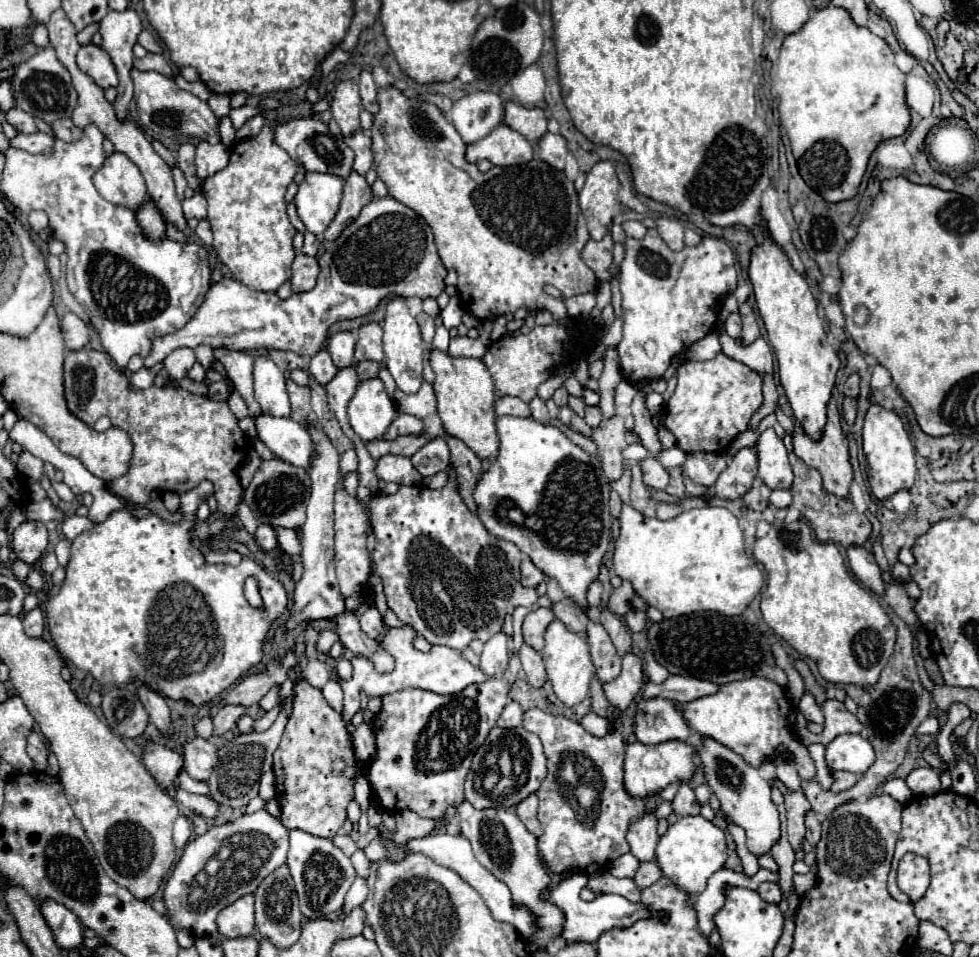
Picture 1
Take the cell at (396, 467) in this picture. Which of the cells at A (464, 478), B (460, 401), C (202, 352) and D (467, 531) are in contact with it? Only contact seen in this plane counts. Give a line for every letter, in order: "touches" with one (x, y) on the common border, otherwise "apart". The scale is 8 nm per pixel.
A: apart
B: apart
C: apart
D: touches (410, 485)

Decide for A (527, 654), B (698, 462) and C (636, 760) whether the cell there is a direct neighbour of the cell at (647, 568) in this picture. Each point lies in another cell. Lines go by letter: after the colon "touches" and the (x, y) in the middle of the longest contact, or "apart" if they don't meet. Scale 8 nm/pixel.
A: apart
B: apart
C: apart

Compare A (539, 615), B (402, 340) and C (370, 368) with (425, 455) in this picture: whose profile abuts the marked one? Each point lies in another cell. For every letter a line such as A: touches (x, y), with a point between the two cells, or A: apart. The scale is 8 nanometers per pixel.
A: apart
B: apart
C: apart

